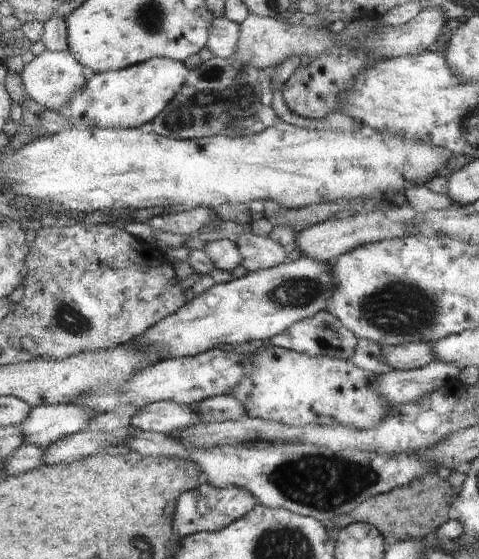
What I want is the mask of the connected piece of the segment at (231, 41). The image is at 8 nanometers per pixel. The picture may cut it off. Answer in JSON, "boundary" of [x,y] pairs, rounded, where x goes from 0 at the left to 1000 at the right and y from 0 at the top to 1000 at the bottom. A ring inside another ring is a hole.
{"boundary":[[[470,29],[445,39],[443,61],[436,68],[432,95],[474,106],[493,93],[501,61],[499,41],[476,36]]]}

